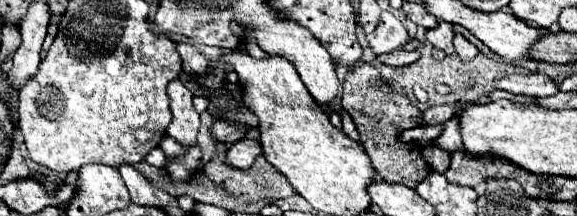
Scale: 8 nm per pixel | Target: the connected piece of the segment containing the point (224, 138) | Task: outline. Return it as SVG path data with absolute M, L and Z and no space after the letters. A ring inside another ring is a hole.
M219 119L219 121L215 121L215 125L213 125L213 137L215 137L217 141L221 141L221 143L227 143L227 145L237 143L237 141L243 139L245 135L247 135L247 127L241 125L241 123L227 123L227 121Z

